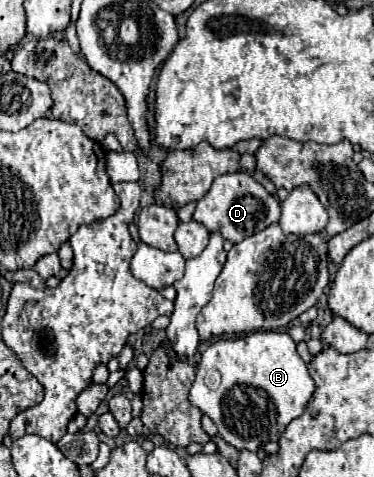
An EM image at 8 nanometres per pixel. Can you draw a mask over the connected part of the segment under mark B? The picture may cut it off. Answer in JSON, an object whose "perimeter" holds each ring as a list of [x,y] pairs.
{"perimeter":[[[251,332],[239,338],[221,338],[203,352],[197,364],[197,376],[191,386],[189,400],[215,422],[225,442],[237,450],[257,452],[265,442],[279,440],[289,422],[305,412],[313,392],[315,382],[311,380],[307,366],[297,354],[295,342],[287,332]]]}

